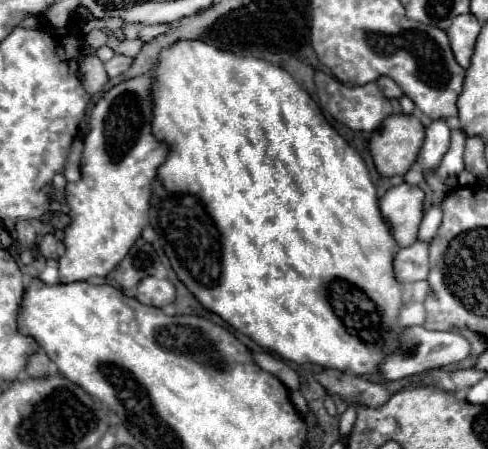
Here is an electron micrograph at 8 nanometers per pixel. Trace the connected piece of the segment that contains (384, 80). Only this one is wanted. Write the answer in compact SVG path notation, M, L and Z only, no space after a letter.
M381 76L379 80L377 80L377 84L379 84L379 88L383 90L383 94L387 96L387 98L401 98L403 96L403 90L391 80L391 78L387 78L387 76Z

